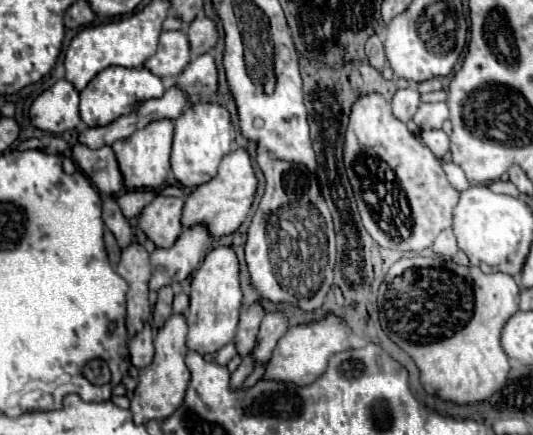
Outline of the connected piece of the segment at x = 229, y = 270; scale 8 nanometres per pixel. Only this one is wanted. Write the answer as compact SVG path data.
M217 247L207 253L201 267L193 273L189 297L191 297L191 307L187 313L187 323L189 323L187 347L201 355L217 353L223 345L233 341L243 301L239 285L239 259L231 247Z

